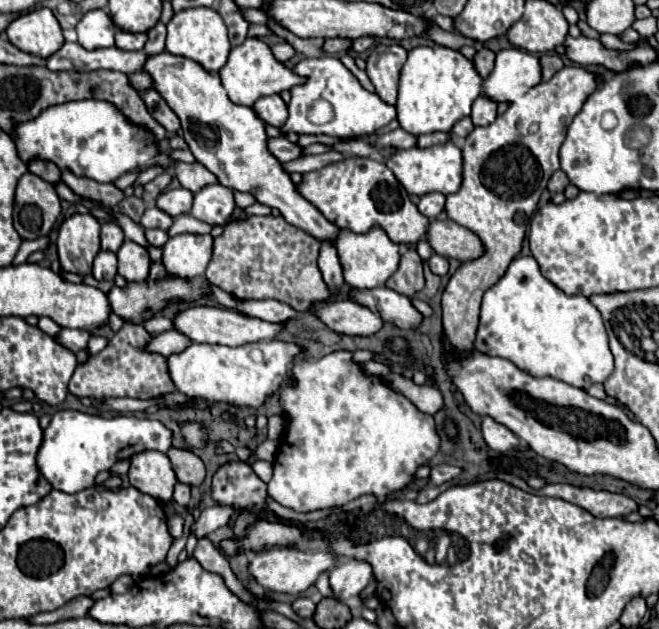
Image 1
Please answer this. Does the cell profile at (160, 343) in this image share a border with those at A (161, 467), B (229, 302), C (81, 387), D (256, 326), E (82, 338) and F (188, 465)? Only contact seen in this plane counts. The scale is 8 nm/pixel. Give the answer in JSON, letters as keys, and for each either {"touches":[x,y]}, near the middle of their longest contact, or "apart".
{"A":"apart","B":"apart","C":{"touches":[152,351]},"D":{"touches":[182,334]},"E":"apart","F":"apart"}

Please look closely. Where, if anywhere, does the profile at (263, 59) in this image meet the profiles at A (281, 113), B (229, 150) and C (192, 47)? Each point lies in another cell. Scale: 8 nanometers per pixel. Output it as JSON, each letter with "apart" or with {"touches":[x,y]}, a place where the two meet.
{"A":{"touches":[264,96]},"B":{"touches":[227,93]},"C":{"touches":[227,60]}}

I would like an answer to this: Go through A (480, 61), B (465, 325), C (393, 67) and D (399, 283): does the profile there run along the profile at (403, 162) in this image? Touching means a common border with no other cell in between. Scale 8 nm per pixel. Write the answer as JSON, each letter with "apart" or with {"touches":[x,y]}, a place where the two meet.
{"A":"apart","B":{"touches":[461,172]},"C":"apart","D":"apart"}

